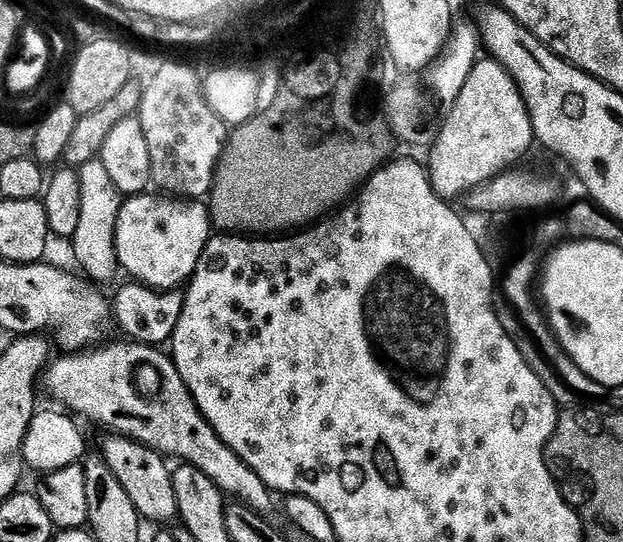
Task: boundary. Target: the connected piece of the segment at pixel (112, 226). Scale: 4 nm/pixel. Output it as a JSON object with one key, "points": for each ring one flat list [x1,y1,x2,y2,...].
{"points":[[100,160,87,162,79,168,79,192,81,194,81,218,78,221,78,230,72,238,71,245,77,263,84,269,83,274,91,282,110,282,118,274,116,258,116,229,119,212,123,205,124,197,120,194,110,173]]}

